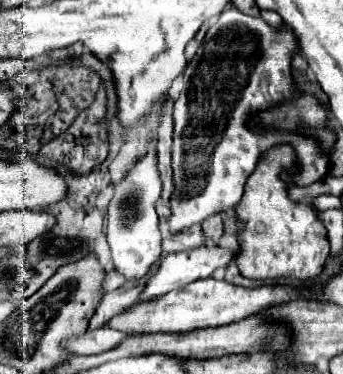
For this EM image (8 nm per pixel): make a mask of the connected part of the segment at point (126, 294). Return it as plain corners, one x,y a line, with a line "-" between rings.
163,256
151,266
149,274
145,274
143,278
129,280
129,282
125,282
125,286
113,290
113,292
109,292
109,294
105,294
103,300
101,300
101,306
97,308
95,316
93,316
91,322
89,322
89,330
101,328
109,318
113,318
115,314
119,314
123,308
131,306
133,302
137,302
139,296
141,296
143,290
145,290
145,284
147,284
149,278
155,274
155,270
161,266
161,262
163,262

